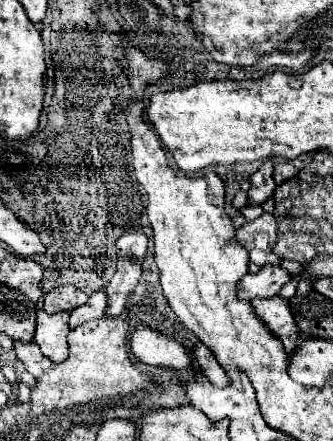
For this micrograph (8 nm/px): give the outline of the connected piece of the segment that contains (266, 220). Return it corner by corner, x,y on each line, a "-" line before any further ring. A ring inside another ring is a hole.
262,214
254,222
246,222
242,228
238,228
236,238
250,256
250,272
258,272
264,264
270,262
272,244
276,242
276,222
272,214

